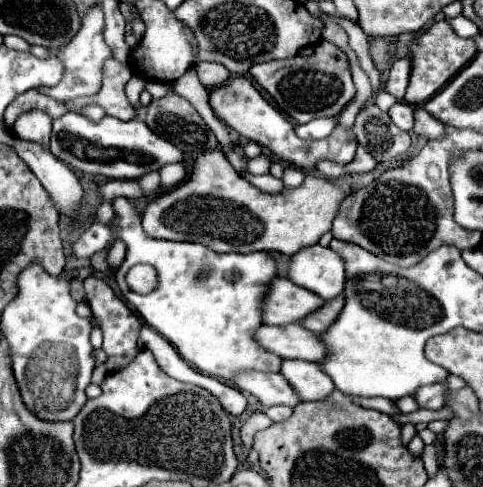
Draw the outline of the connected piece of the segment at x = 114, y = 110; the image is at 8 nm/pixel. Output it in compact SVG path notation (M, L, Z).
M107 59L105 71L103 71L103 85L101 85L99 93L95 93L93 97L81 97L81 99L75 99L75 101L67 101L65 105L69 107L69 111L75 111L83 105L97 103L105 109L107 115L129 121L135 115L135 109L131 107L129 99L125 97L125 85L131 79L131 75L133 73L131 73L127 63Z

